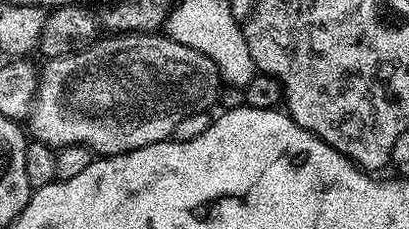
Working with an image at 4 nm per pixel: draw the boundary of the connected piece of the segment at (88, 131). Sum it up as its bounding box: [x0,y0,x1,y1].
[28,34,220,157]

